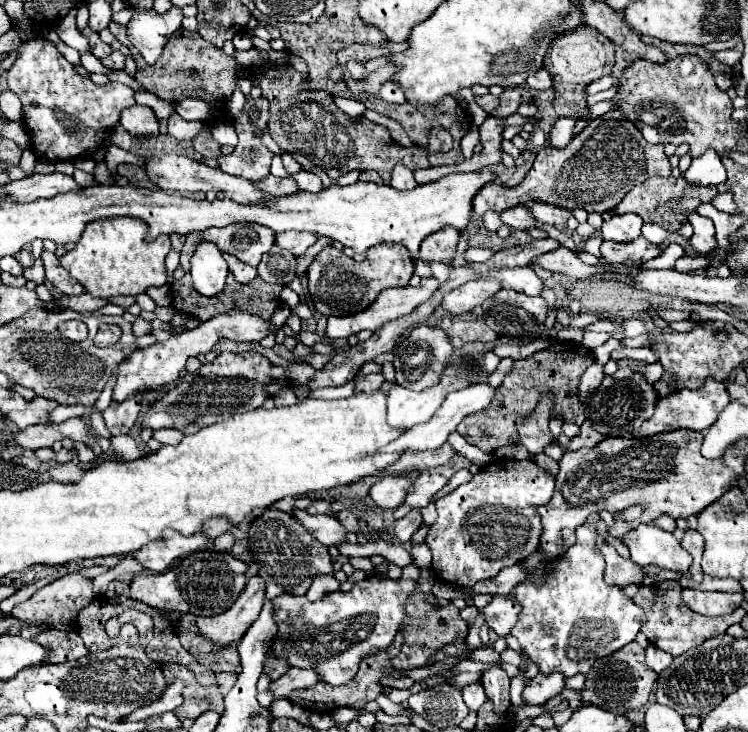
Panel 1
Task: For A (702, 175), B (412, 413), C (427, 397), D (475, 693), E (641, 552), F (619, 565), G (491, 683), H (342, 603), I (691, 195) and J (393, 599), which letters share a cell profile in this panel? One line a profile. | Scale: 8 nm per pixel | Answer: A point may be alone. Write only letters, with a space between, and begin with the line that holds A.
A
B C
D
E
F
G
H J
I

